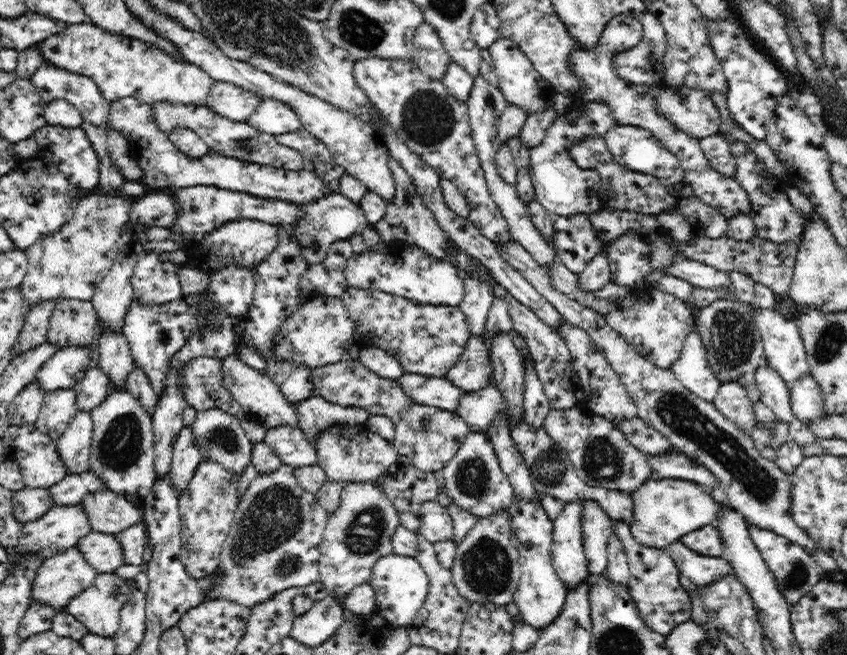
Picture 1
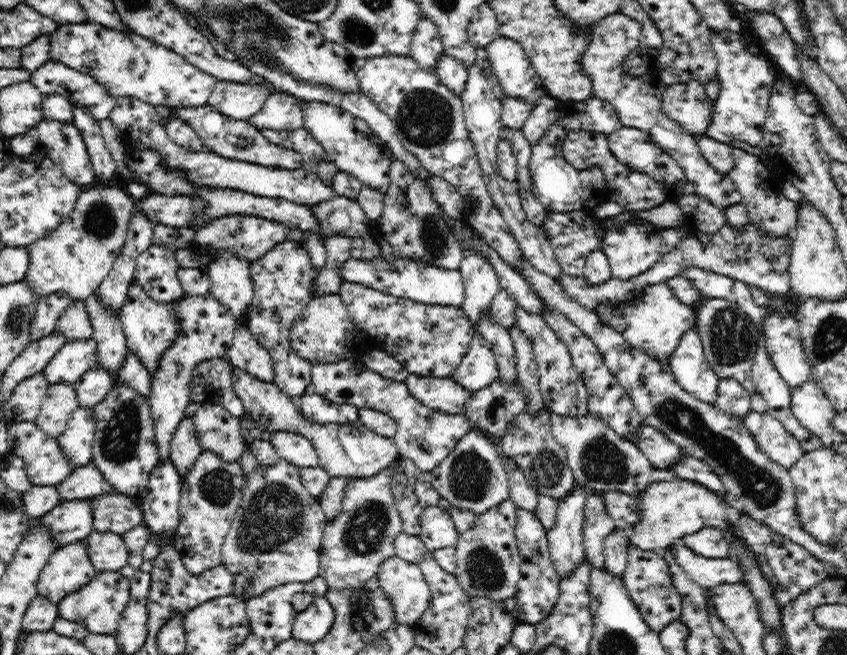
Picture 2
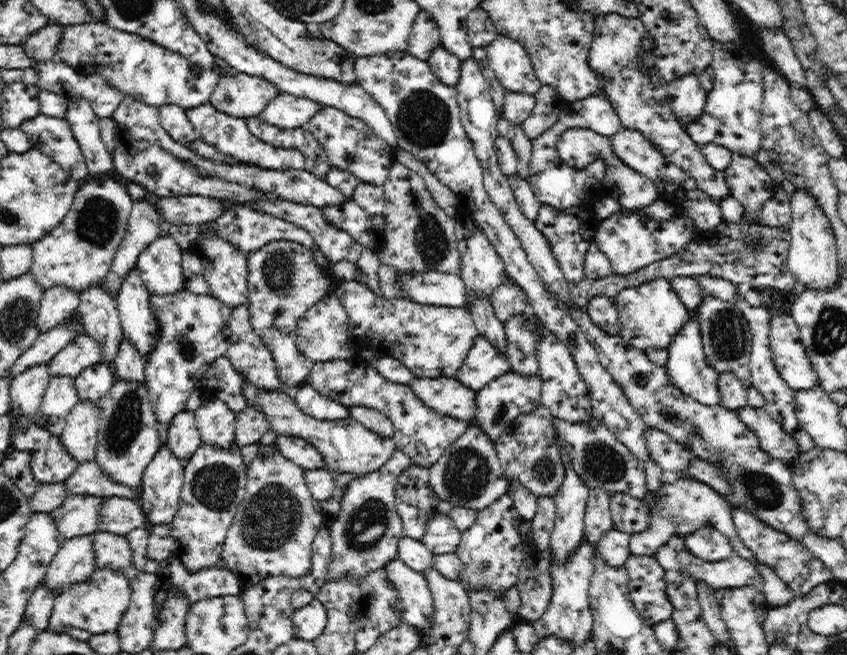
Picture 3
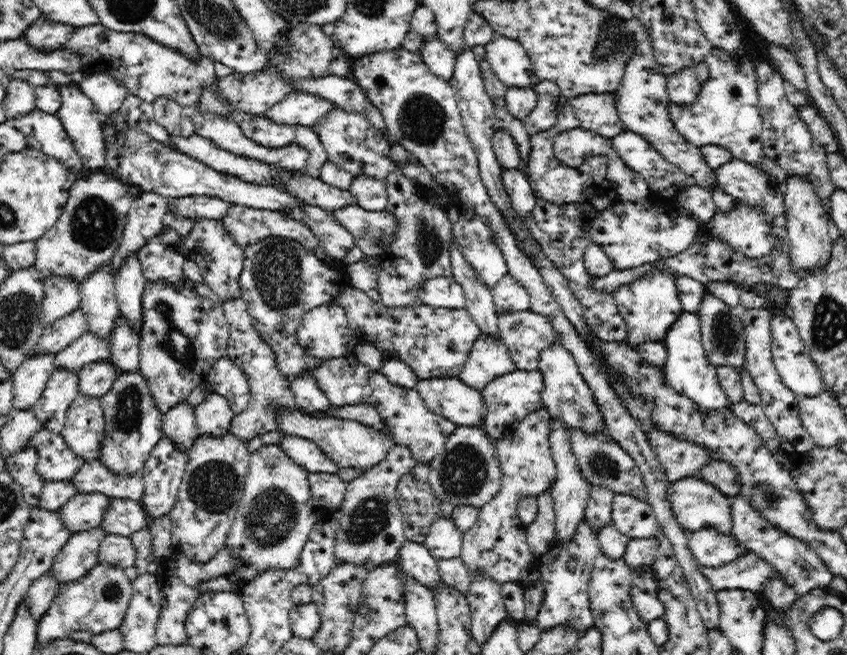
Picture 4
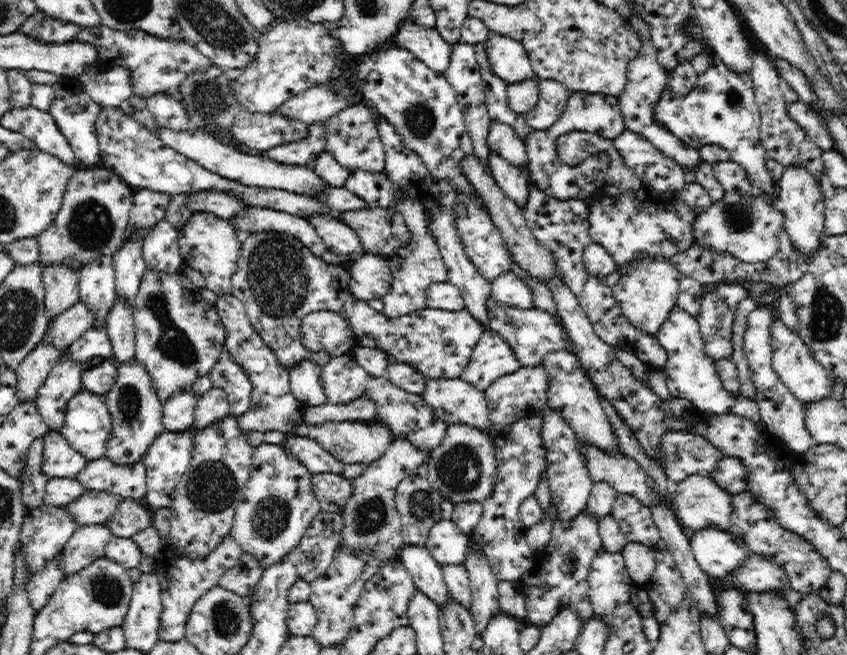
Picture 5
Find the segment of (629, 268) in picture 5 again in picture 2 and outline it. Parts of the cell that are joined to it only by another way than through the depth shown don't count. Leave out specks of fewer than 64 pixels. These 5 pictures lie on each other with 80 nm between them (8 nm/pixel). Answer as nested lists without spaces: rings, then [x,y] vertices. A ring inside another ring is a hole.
[[[659,283],[631,291],[622,302],[615,305],[614,314],[609,320],[609,326],[618,331],[630,346],[646,353],[653,359],[657,358],[657,360],[664,362],[674,352],[676,344],[680,342],[680,336],[688,329],[694,327],[695,322],[696,309],[683,304],[666,283]]]

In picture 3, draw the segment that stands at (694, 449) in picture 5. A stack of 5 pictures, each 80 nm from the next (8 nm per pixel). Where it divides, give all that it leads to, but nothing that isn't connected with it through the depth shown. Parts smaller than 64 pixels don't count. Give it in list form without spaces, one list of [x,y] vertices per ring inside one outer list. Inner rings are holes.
[[[647,428],[645,438],[649,457],[657,462],[663,471],[672,472],[678,478],[685,476],[685,470],[692,459],[701,459],[684,444],[672,440],[659,429]]]

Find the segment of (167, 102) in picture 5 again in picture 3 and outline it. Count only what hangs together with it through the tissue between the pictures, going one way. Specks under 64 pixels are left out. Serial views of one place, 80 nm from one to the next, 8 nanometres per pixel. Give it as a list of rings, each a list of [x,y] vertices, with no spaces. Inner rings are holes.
[[[162,104],[157,109],[160,124],[176,142],[181,145],[190,144],[198,139],[195,128],[186,114],[186,109],[175,104]]]

